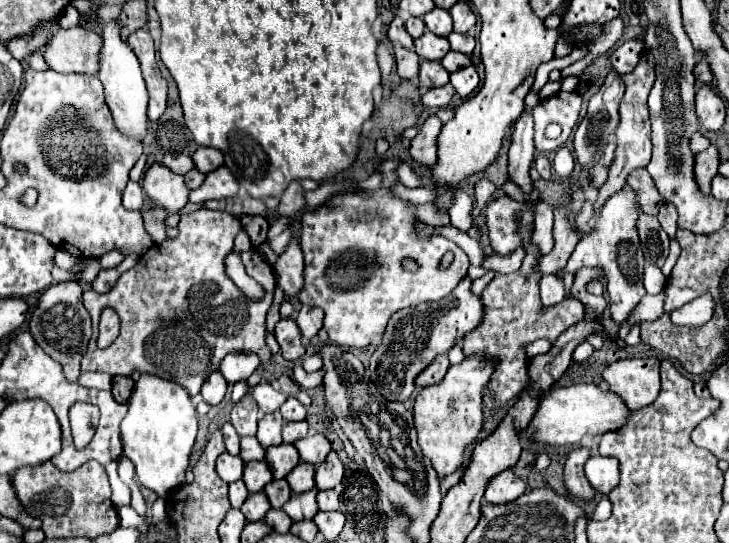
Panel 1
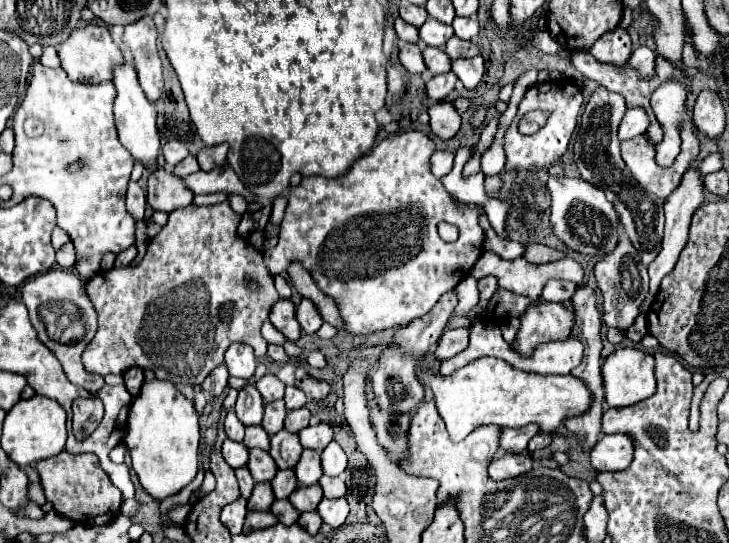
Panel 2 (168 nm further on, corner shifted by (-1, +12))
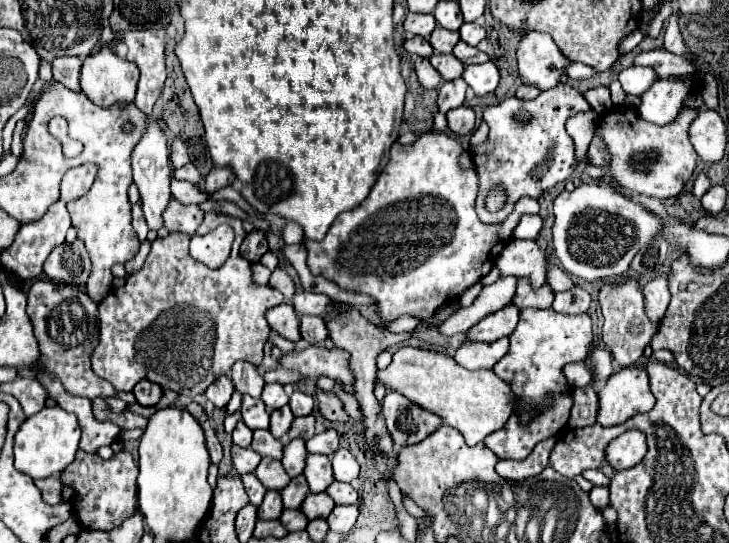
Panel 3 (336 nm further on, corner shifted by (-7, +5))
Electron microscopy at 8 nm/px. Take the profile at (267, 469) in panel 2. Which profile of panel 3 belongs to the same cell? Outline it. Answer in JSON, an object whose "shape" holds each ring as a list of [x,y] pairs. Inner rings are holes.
{"shape":[[[262,457],[260,465],[258,465],[258,469],[254,473],[256,473],[256,477],[262,481],[262,485],[266,489],[278,489],[280,491],[290,483],[290,477],[286,475],[282,463],[276,461],[276,459]]]}

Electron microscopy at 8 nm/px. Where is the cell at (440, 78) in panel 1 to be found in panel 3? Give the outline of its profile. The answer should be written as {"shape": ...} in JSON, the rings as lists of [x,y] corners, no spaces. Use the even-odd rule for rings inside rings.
{"shape":[[[434,53],[434,55],[430,57],[430,63],[432,63],[432,67],[442,75],[444,81],[458,79],[458,77],[462,77],[462,73],[464,73],[464,63],[458,61],[452,53],[450,53],[450,55]]]}

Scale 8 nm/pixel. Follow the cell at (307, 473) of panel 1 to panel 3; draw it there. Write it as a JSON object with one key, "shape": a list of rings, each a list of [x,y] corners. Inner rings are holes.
{"shape":[[[308,455],[304,475],[308,479],[308,485],[310,485],[312,493],[326,491],[326,487],[334,481],[330,457],[326,457],[326,455]]]}

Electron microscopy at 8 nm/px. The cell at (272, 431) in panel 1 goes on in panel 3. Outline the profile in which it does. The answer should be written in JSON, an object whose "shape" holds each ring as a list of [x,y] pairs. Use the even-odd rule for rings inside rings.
{"shape":[[[288,405],[272,411],[272,413],[270,413],[270,433],[272,433],[276,439],[282,439],[282,437],[288,433],[288,429],[290,429],[292,419],[294,419],[294,415],[292,415],[292,411],[290,411]]]}

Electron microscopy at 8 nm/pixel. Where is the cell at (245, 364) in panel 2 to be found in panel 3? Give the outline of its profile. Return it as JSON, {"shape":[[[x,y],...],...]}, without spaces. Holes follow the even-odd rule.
{"shape":[[[246,361],[234,363],[234,367],[230,369],[230,379],[232,379],[236,391],[240,391],[242,395],[246,393],[250,397],[260,397],[264,379],[258,375],[258,371],[252,363],[246,363]]]}

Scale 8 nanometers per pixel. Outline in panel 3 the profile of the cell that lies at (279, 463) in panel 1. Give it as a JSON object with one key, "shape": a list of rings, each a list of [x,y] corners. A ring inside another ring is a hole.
{"shape":[[[292,439],[284,445],[282,465],[284,465],[284,469],[290,477],[298,477],[304,471],[306,455],[308,455],[308,451],[306,451],[306,445],[304,445],[304,439]]]}

